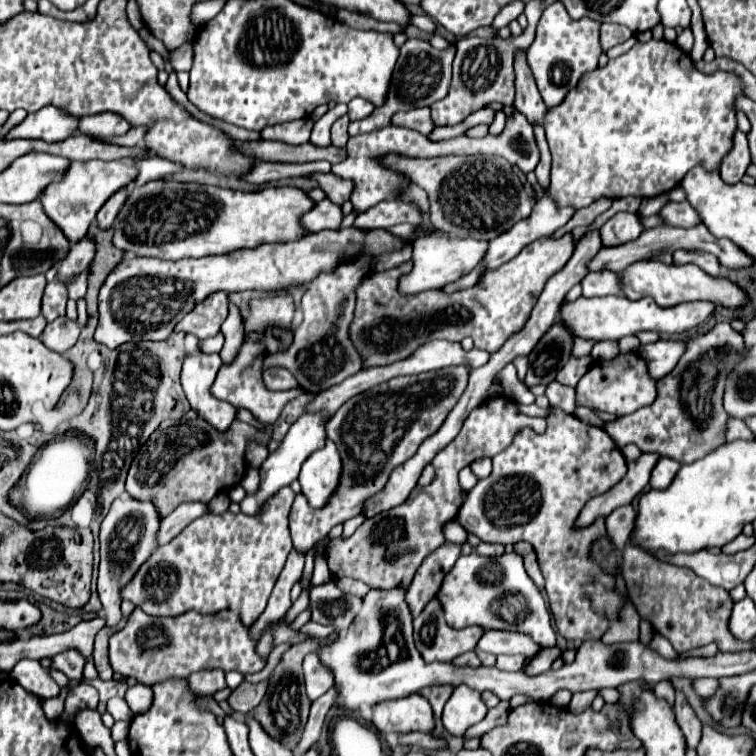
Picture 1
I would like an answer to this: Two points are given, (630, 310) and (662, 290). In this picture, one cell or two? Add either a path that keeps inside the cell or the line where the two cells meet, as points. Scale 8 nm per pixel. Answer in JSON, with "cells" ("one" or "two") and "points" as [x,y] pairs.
{"cells":"two","points":[[622,294],[633,301],[638,301],[643,299],[643,297],[650,297],[661,307],[666,308],[693,301],[709,301],[717,304]]}

